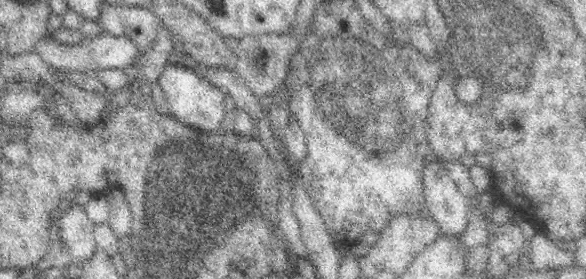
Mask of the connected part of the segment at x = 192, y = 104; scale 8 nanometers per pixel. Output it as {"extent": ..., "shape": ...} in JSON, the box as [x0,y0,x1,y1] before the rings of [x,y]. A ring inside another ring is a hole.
{"extent":[158,64,227,130],"shape":[[[171,64],[163,70],[158,84],[165,94],[164,104],[172,112],[172,116],[175,116],[181,123],[203,130],[220,129],[221,121],[225,116],[224,99],[227,94],[222,92],[220,87],[212,83],[208,77],[192,67]]]}

